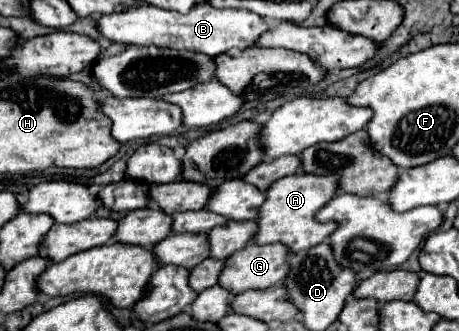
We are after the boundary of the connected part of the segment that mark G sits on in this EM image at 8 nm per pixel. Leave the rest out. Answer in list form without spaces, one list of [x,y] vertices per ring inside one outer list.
[[[248,244],[244,250],[238,250],[226,258],[226,268],[222,268],[222,278],[218,278],[218,284],[232,294],[242,294],[246,290],[260,290],[260,288],[270,288],[282,284],[282,280],[288,274],[288,250],[282,244],[266,244],[266,246],[256,246]]]

